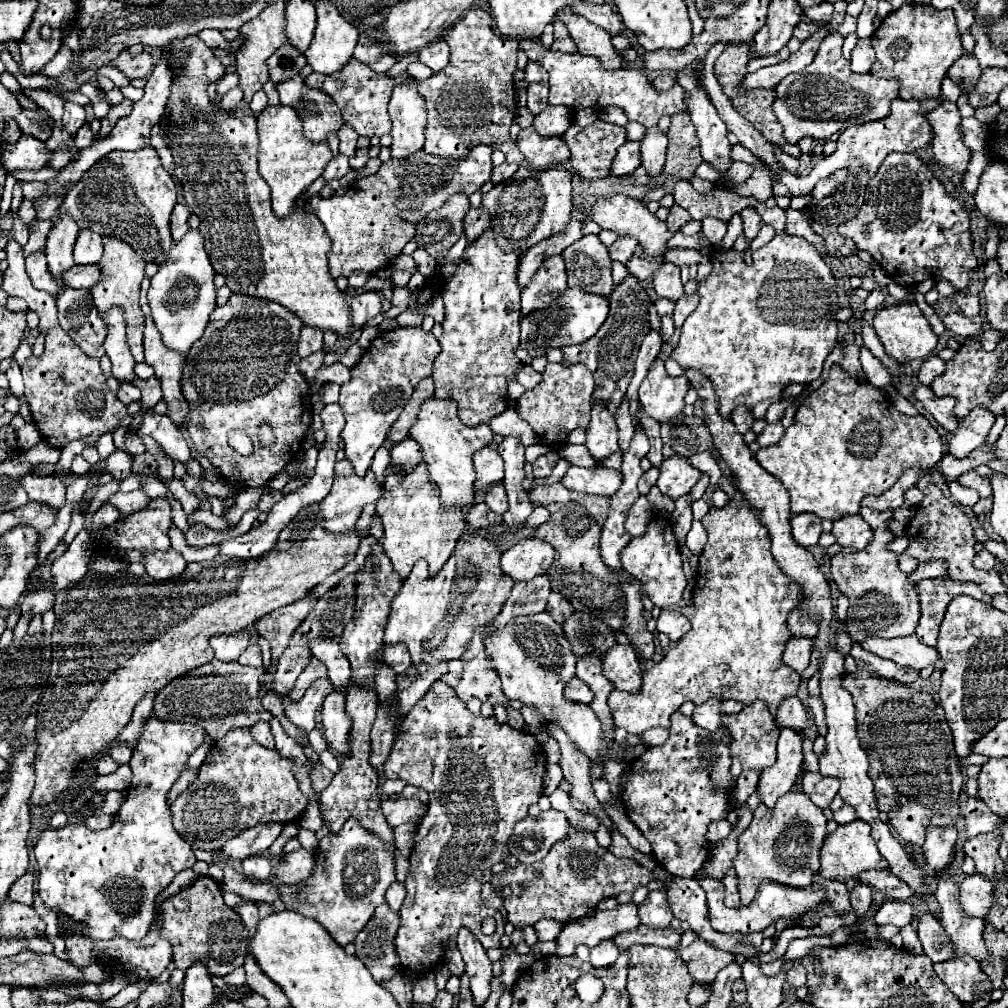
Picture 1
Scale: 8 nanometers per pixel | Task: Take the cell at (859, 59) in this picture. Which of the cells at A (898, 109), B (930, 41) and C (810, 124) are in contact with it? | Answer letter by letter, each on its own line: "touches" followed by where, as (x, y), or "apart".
A: apart
B: touches (874, 54)
C: touches (856, 72)

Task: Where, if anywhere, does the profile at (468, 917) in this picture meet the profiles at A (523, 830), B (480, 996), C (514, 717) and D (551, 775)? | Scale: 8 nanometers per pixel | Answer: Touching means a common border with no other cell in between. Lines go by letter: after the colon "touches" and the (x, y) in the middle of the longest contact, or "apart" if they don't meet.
A: touches (512, 832)
B: touches (473, 934)
C: touches (515, 728)
D: touches (543, 777)

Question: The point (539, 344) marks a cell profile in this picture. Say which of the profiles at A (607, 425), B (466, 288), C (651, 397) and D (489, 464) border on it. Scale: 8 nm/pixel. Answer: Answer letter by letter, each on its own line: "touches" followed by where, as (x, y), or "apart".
A: apart
B: touches (519, 329)
C: apart
D: apart

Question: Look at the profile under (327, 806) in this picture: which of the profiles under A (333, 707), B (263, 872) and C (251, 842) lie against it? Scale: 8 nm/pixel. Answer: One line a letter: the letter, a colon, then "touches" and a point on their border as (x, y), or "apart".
A: touches (348, 726)
B: apart
C: apart

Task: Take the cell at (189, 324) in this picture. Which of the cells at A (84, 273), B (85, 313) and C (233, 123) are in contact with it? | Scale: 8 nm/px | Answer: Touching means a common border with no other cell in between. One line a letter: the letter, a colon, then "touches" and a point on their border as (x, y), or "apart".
A: apart
B: apart
C: touches (207, 253)

